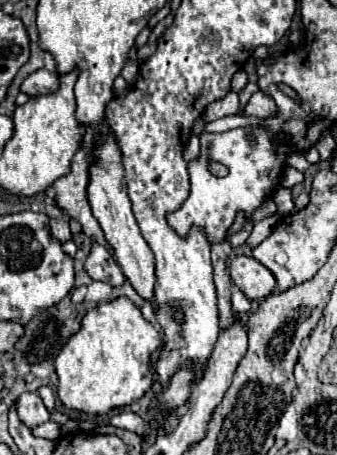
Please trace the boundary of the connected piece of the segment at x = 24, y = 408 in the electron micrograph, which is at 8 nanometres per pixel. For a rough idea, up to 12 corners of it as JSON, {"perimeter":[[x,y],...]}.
{"perimeter":[[37,393],[17,399],[17,415],[29,429],[49,421]]}

